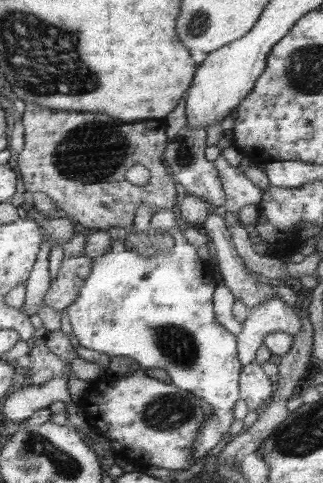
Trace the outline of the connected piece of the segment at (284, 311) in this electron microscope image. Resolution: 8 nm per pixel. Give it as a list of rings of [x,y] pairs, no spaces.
[[[274,293],[264,303],[251,307],[244,329],[237,336],[238,354],[243,366],[256,360],[256,352],[267,334],[280,331],[294,336],[300,332],[300,315],[292,305],[284,302],[281,295]]]

